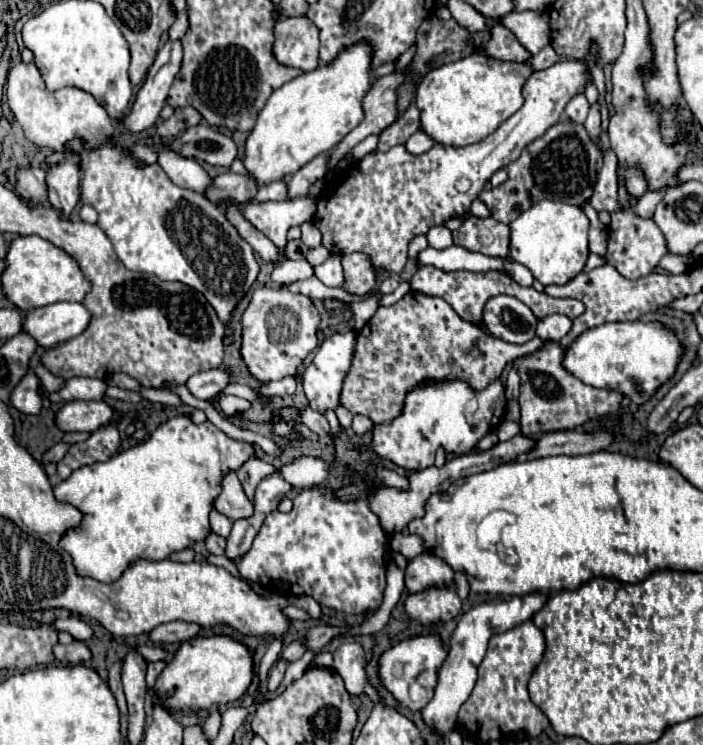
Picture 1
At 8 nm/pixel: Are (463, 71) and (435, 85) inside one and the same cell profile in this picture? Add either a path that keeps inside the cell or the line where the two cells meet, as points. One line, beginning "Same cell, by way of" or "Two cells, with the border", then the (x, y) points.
Same cell, by way of (460, 67), (450, 71)

